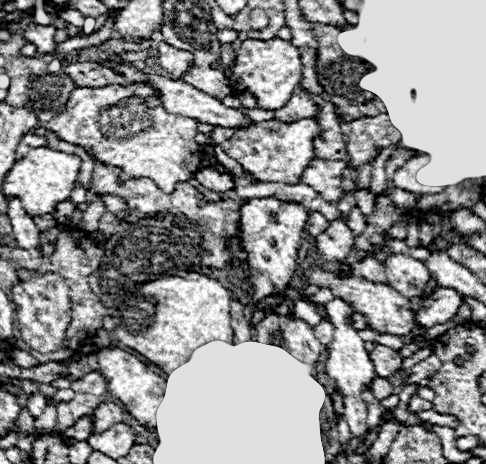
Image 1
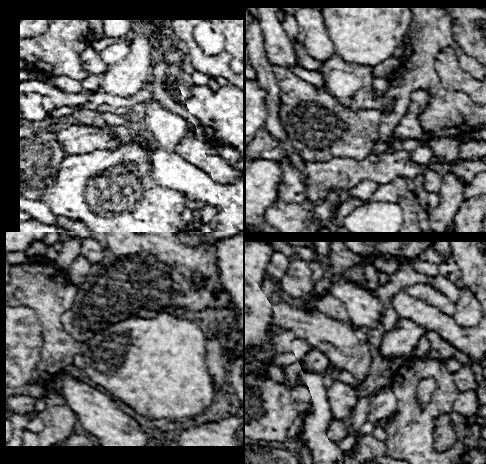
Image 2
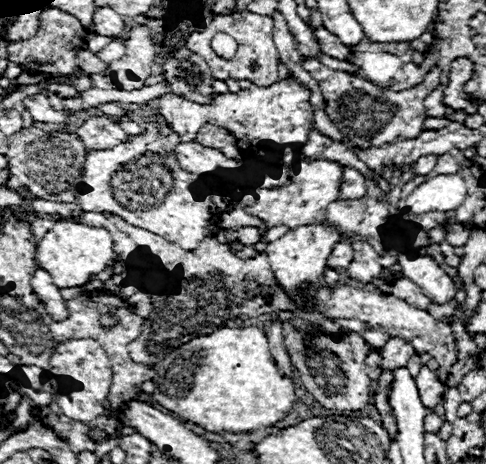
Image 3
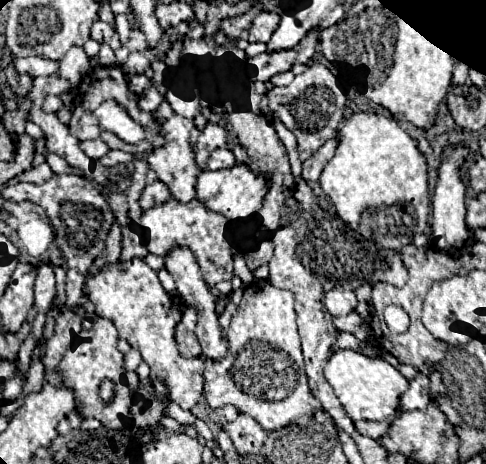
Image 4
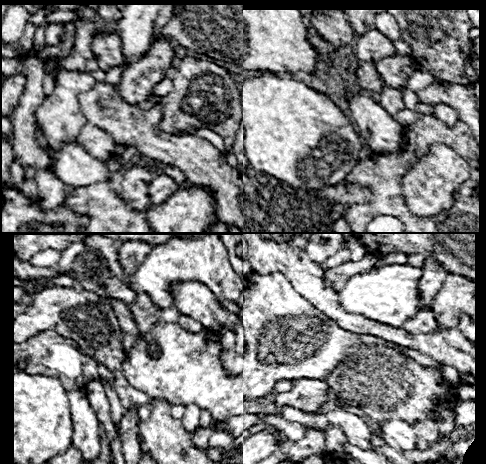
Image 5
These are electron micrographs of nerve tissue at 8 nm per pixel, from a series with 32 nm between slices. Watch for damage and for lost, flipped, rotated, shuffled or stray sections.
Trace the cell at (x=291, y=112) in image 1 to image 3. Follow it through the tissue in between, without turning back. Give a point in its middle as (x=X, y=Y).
(x=320, y=146)

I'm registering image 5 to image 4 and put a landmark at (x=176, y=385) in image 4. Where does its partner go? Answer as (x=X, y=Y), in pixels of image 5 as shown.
(x=239, y=402)

